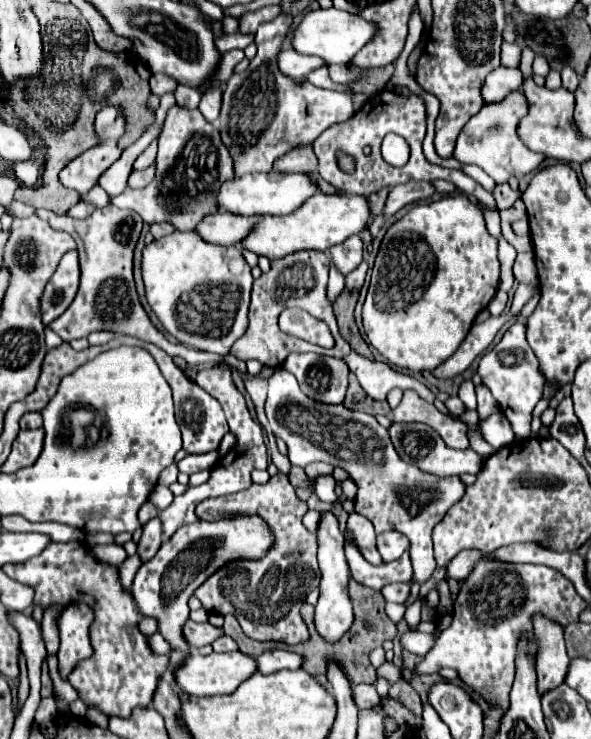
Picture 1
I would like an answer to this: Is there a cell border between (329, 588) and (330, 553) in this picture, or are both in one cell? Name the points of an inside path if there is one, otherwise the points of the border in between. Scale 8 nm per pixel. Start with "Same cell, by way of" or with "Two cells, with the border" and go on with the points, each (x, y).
Same cell, by way of (330, 571)

